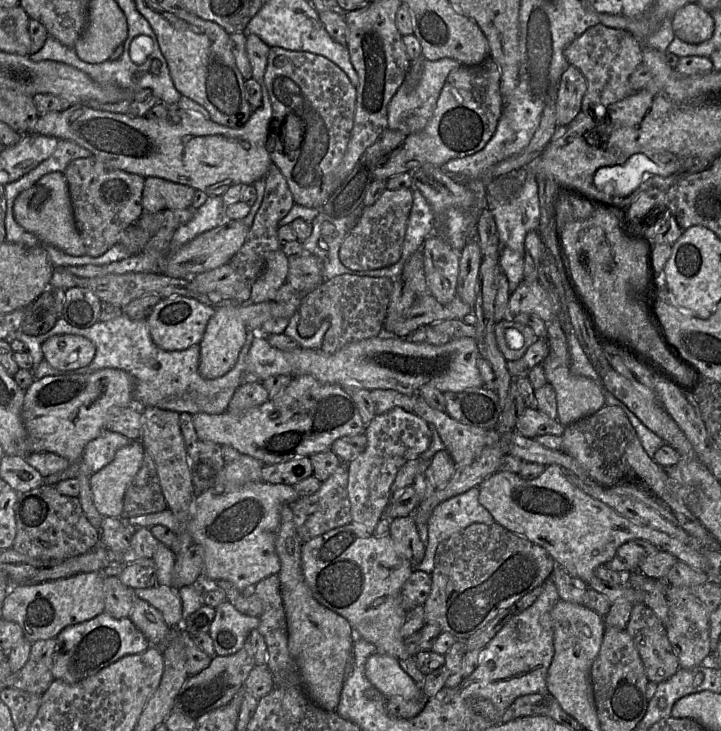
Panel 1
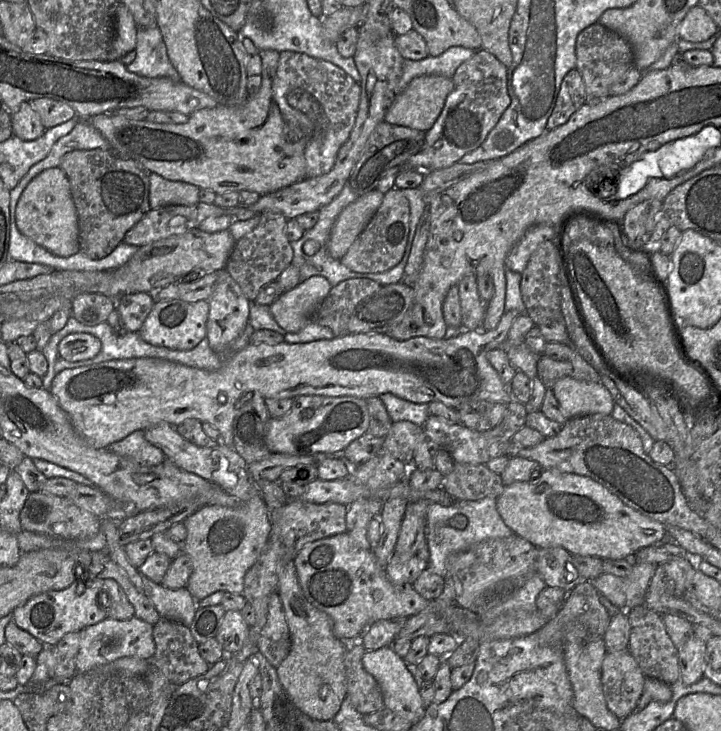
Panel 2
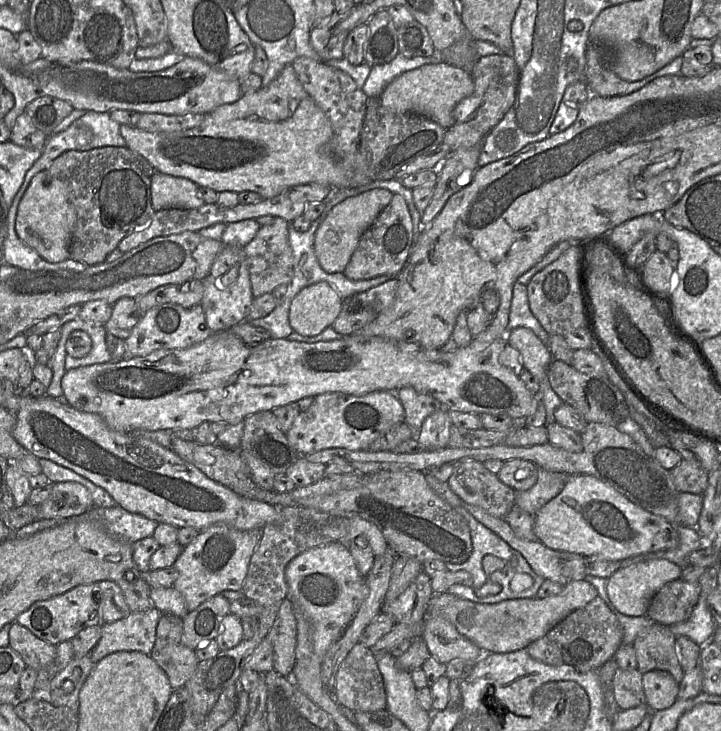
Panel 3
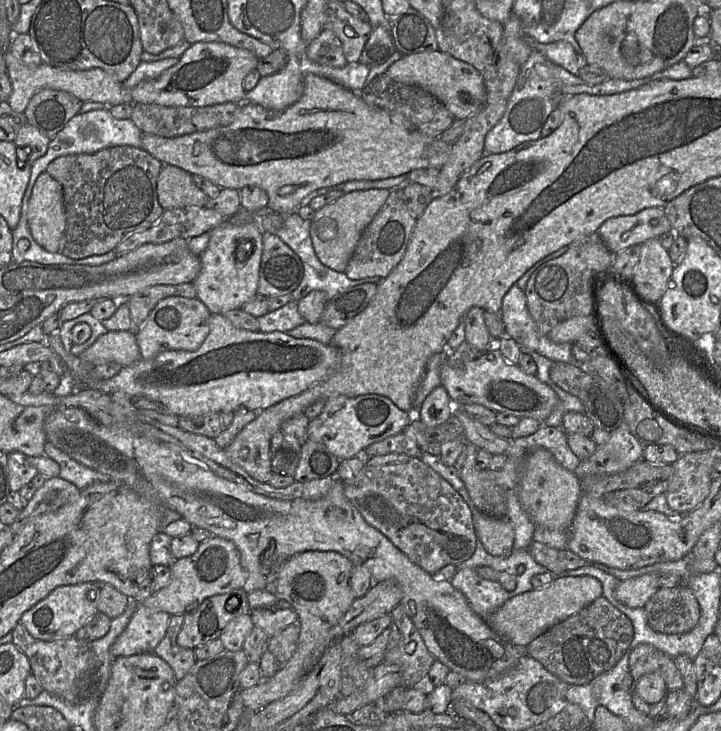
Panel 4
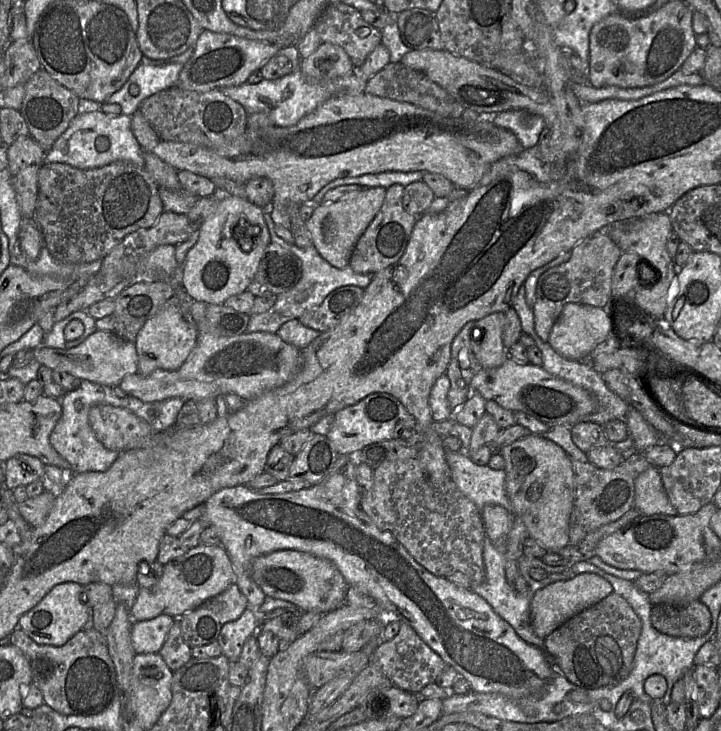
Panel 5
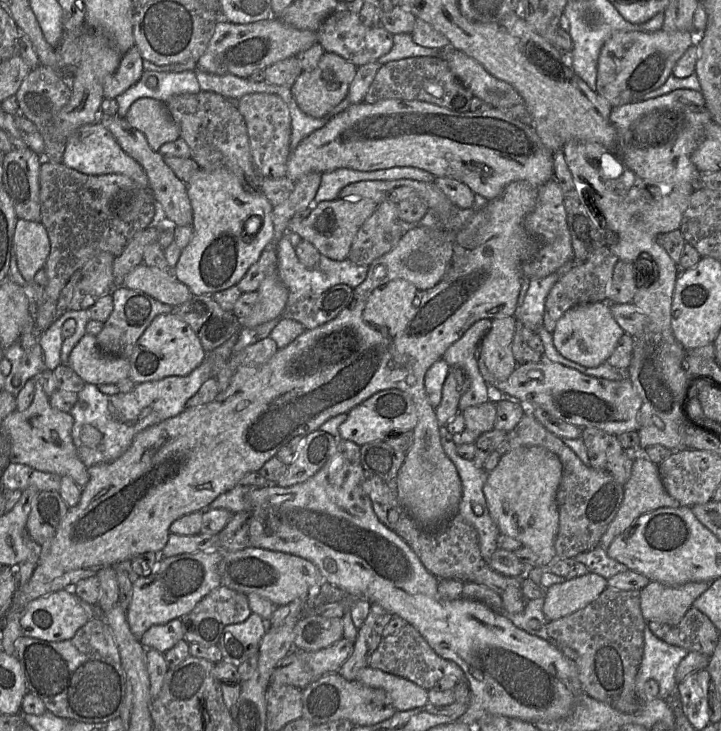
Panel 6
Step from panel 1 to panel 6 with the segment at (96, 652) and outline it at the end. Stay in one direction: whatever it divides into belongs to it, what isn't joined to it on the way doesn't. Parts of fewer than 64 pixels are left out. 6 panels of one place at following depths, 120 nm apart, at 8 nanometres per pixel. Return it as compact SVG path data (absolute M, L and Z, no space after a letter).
M176 618L166 624L151 626L140 638L140 643L146 649L155 649L165 653L177 642L184 639L185 627L181 618Z

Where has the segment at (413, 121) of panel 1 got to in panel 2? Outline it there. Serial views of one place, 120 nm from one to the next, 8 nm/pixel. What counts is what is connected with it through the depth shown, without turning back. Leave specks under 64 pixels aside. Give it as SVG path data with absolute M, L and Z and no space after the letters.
M461 46L451 47L439 56L428 56L422 60L404 59L401 78L395 95L402 93L416 77L440 75L452 78L457 68L470 59L476 51Z

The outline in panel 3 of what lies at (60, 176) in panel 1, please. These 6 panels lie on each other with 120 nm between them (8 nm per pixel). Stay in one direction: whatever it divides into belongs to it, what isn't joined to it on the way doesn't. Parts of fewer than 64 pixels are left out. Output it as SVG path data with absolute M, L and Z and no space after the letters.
M47 170L38 172L22 197L16 216L18 237L33 248L42 258L57 263L70 258L71 237L77 215L69 199L66 185Z

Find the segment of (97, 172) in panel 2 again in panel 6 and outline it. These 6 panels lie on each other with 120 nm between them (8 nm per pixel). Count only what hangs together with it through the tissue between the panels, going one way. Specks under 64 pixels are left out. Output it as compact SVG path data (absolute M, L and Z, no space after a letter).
M43 161L40 167L40 174L39 174L39 184L40 184L40 193L39 193L39 199L40 199L40 210L41 210L41 224L45 227L47 234L48 234L48 238L50 241L50 252L49 252L49 256L47 258L46 264L44 266L45 272L46 272L46 276L47 276L47 284L45 285L44 289L43 289L43 293L40 299L40 304L37 306L37 308L35 309L35 315L34 315L34 320L35 320L35 328L37 330L37 332L42 333L45 330L47 330L63 313L65 313L66 311L68 311L68 309L66 309L64 312L60 312L59 311L59 299L60 299L60 295L62 290L64 289L64 287L67 285L67 283L69 282L70 278L72 277L72 275L78 271L79 269L81 269L91 258L93 258L96 254L100 253L100 252L109 252L111 254L113 254L115 257L117 257L118 255L120 255L123 250L125 249L125 247L129 244L129 242L133 239L133 237L145 230L156 218L156 216L158 216L158 209L159 209L159 204L157 203L156 199L154 198L153 194L151 193L151 191L149 190L149 188L144 188L142 186L140 186L138 183L136 183L134 180L132 180L131 178L122 175L122 174L104 174L104 175L87 175L87 174L83 174L80 173L76 170L73 170L71 168L66 167L63 164L54 164L51 162L47 162L47 161Z

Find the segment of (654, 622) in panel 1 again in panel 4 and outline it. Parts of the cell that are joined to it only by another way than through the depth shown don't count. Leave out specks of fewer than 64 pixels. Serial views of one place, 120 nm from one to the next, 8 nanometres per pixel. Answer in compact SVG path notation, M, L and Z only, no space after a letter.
M639 644L631 650L629 672L635 682L645 674L659 673L664 678L669 692L677 691L684 687L674 658L650 644Z

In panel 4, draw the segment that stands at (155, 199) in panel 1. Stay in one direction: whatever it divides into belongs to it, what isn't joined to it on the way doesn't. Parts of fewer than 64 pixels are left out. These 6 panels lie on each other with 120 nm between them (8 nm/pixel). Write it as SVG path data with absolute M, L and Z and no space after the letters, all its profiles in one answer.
M163 165L157 178L157 196L166 209L205 207L209 197L194 182L193 175L172 165Z

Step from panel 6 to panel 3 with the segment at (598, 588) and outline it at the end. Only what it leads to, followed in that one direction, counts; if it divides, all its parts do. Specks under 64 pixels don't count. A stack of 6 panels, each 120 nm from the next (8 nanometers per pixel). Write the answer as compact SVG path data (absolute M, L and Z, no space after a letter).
M573 580L563 586L562 591L546 598L509 599L494 604L475 603L461 599L449 592L434 594L428 605L427 612L439 614L451 622L457 631L476 644L485 653L507 653L525 649L531 642L544 636L556 624L572 611L585 606L598 596L597 590L586 580Z

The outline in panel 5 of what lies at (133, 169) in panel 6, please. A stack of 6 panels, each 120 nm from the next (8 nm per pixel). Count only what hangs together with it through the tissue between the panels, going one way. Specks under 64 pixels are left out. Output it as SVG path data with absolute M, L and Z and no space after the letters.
M97 110L77 114L46 152L43 164L64 163L79 169L93 169L123 160L144 166L144 152L132 133L131 116L108 115Z

